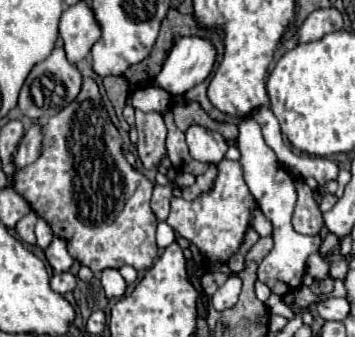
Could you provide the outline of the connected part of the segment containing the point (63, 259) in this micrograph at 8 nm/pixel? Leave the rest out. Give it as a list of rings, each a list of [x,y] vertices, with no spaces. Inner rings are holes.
[[[54,238],[50,242],[50,246],[44,250],[44,254],[46,254],[46,258],[48,258],[54,272],[66,272],[74,264],[72,256],[66,250],[66,242],[60,240],[60,238]]]

